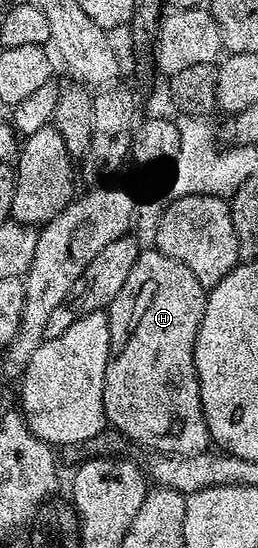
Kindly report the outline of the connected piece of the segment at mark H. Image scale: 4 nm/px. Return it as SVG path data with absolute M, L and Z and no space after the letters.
M155 248L141 249L138 260L126 276L126 284L122 284L122 292L114 296L114 300L107 308L108 323L110 324L110 352L108 353L108 363L106 364L106 380L104 381L104 416L109 423L112 422L117 426L115 429L121 435L125 434L132 442L137 442L140 446L149 446L150 449L156 450L157 455L171 454L173 456L183 456L185 454L202 454L209 449L210 439L208 436L208 425L202 412L202 400L200 399L200 385L198 384L198 372L194 364L194 344L196 343L196 333L202 324L204 315L204 299L206 291L202 284L198 284L198 276L186 268L178 260L166 256L162 251Z

